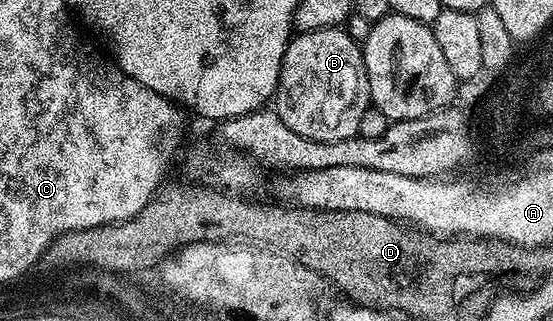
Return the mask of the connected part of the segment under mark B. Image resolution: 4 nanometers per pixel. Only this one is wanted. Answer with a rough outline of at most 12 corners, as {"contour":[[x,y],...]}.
{"contour":[[346,27],[292,35],[273,110],[317,142],[358,136],[370,98]]}

